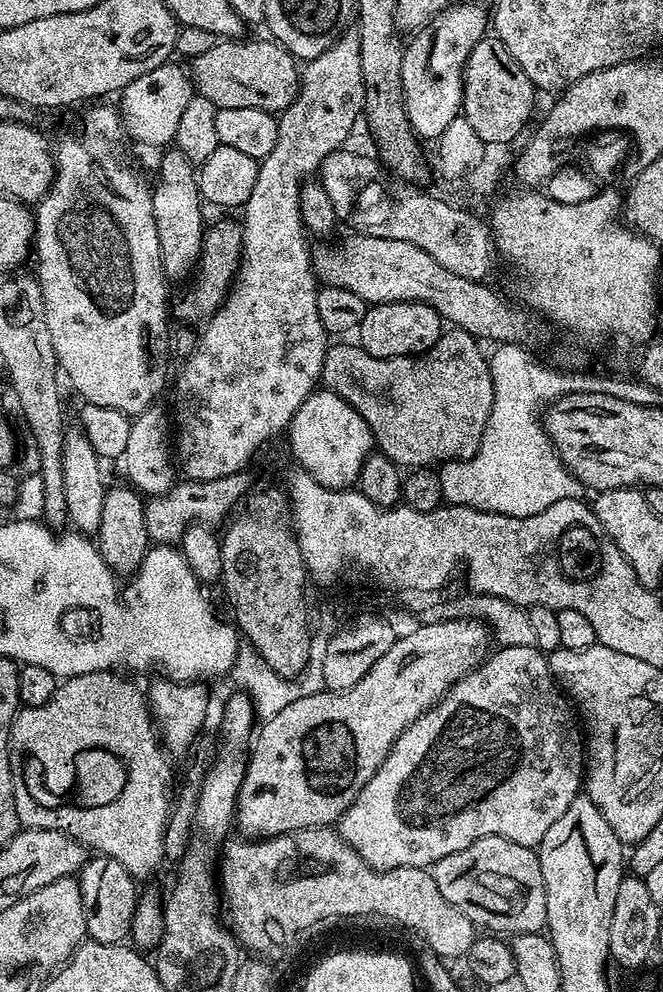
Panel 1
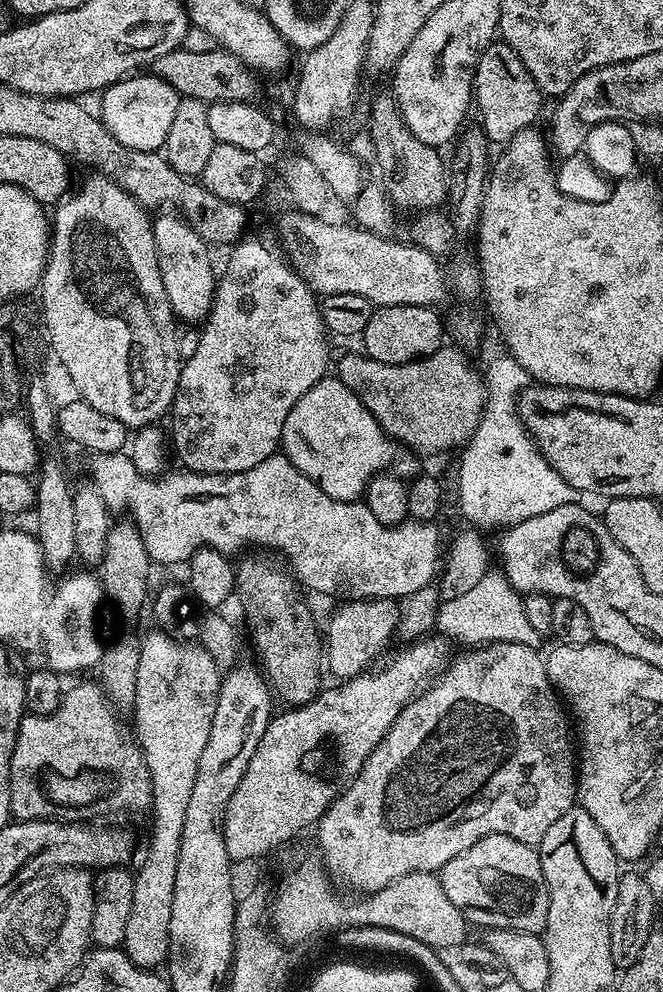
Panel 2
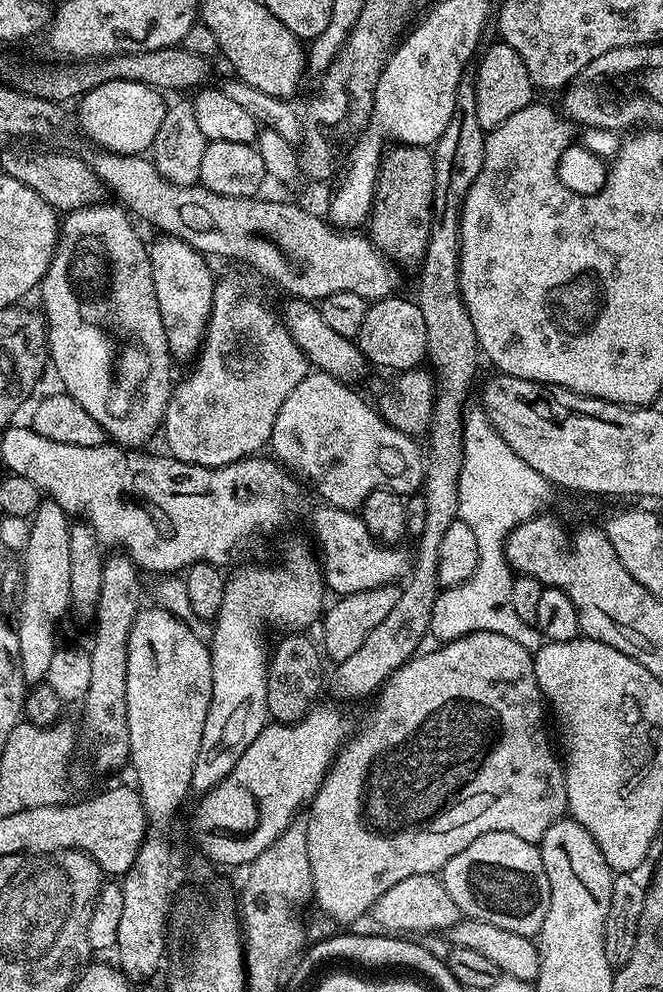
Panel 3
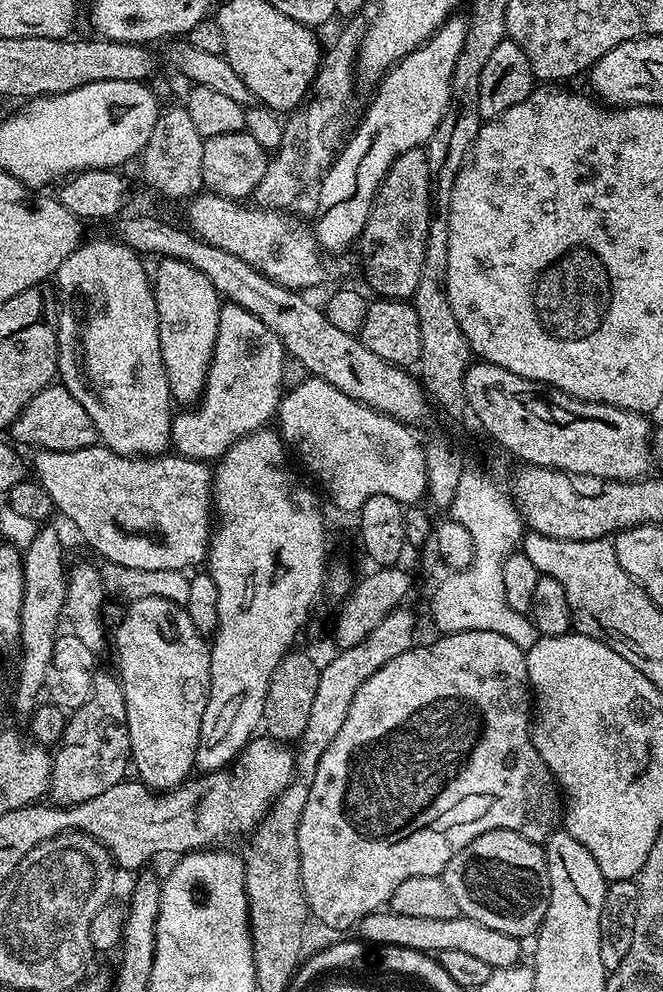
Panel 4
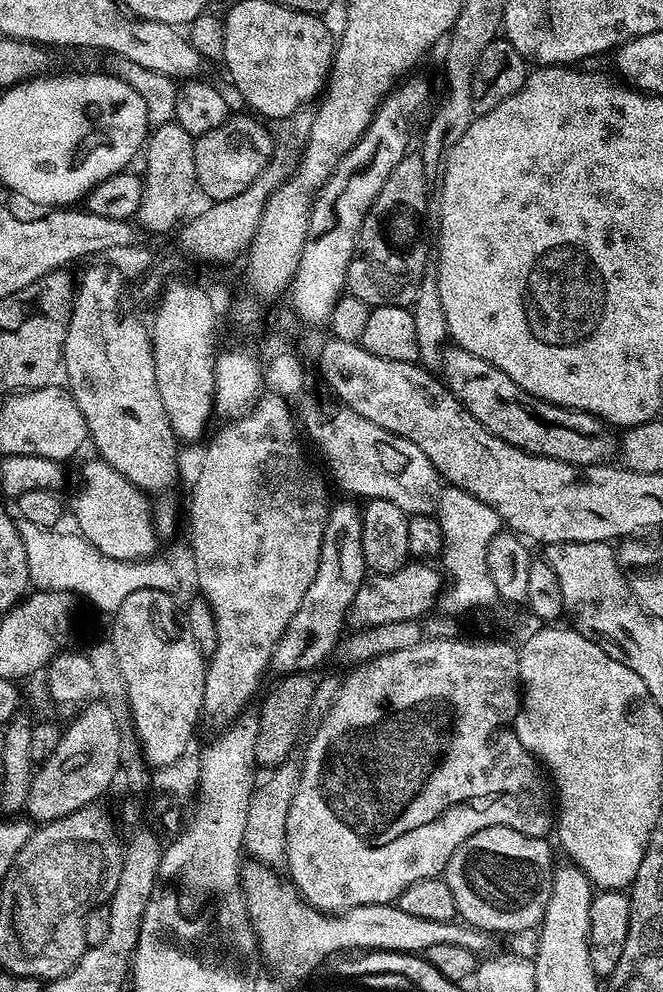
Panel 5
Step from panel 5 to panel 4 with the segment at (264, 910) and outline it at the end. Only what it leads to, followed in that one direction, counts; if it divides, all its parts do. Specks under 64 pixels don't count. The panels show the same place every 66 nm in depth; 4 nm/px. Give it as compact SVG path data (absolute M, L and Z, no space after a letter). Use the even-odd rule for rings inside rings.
M391 910L372 912L365 920L360 921L358 932L369 945L379 946L393 944L406 946L410 950L439 954L442 950L463 950L486 962L486 966L494 968L512 968L521 963L521 941L510 934L502 934L502 930L490 930L490 926L482 926L469 916L454 918L413 918L410 914L398 914ZM361 932L361 933L360 933Z

